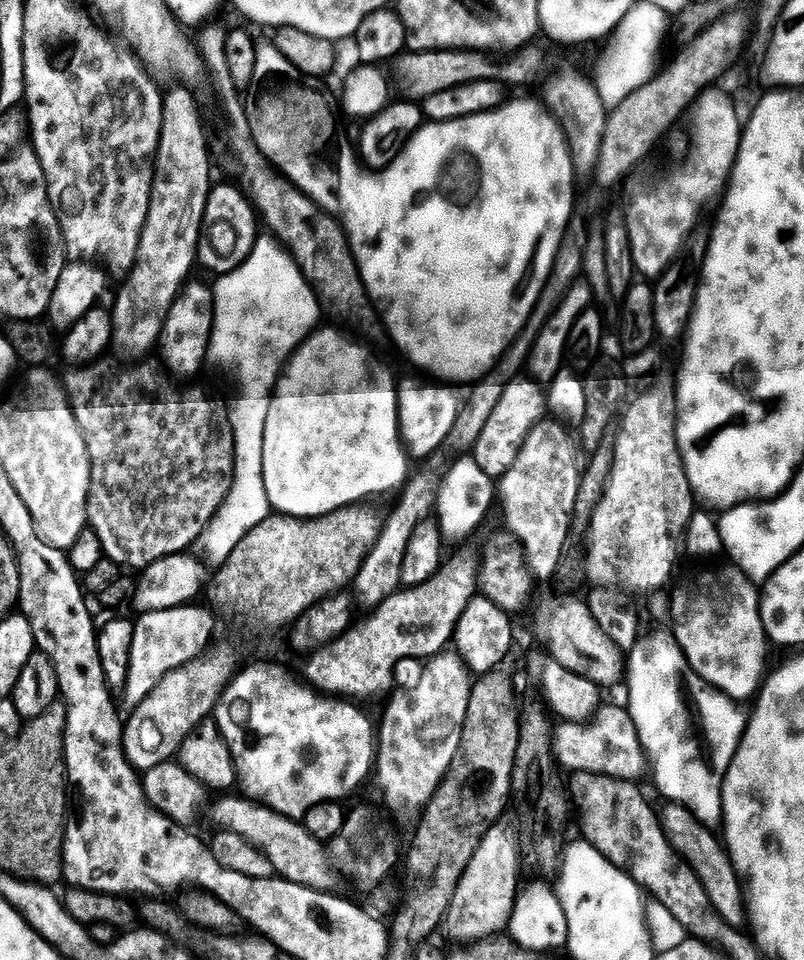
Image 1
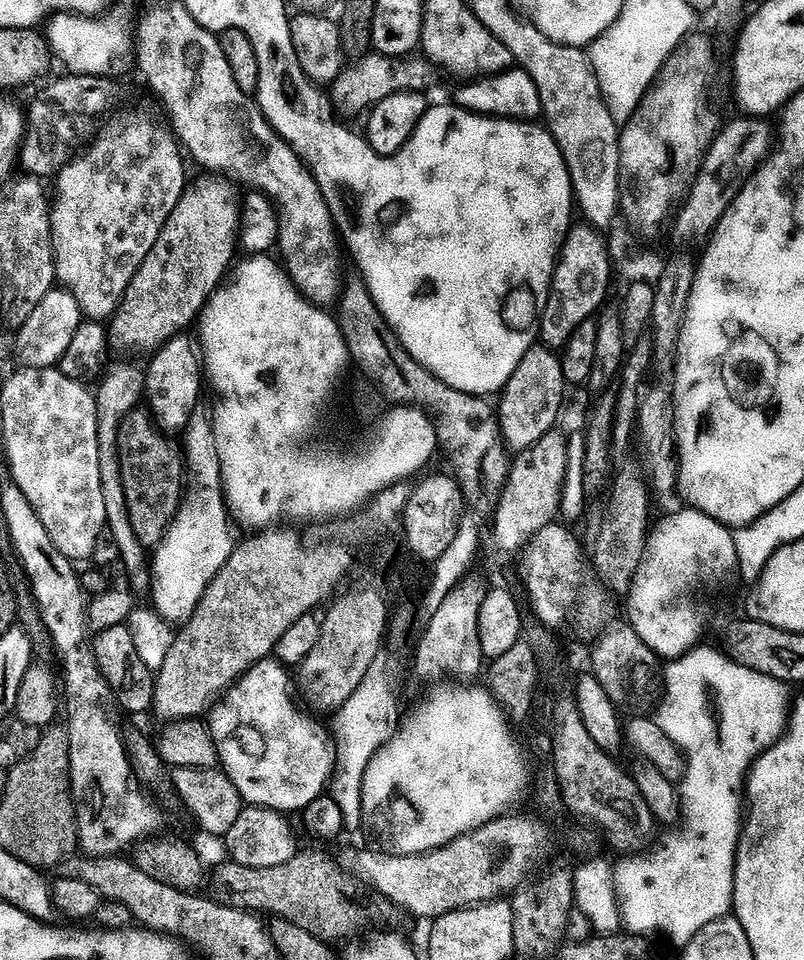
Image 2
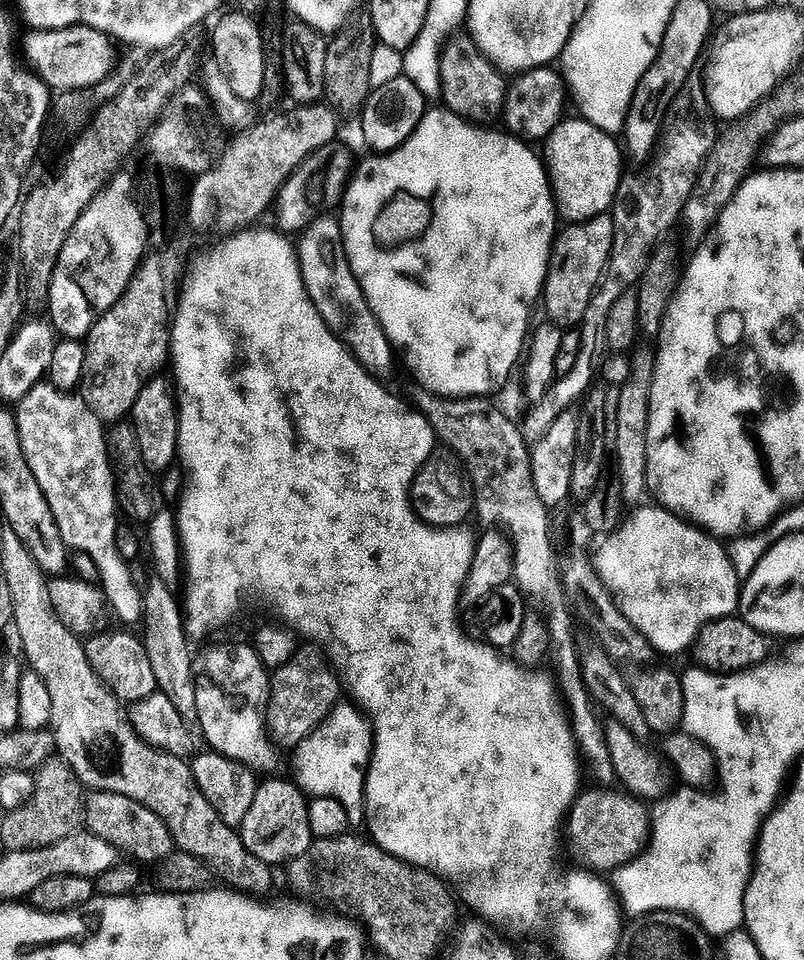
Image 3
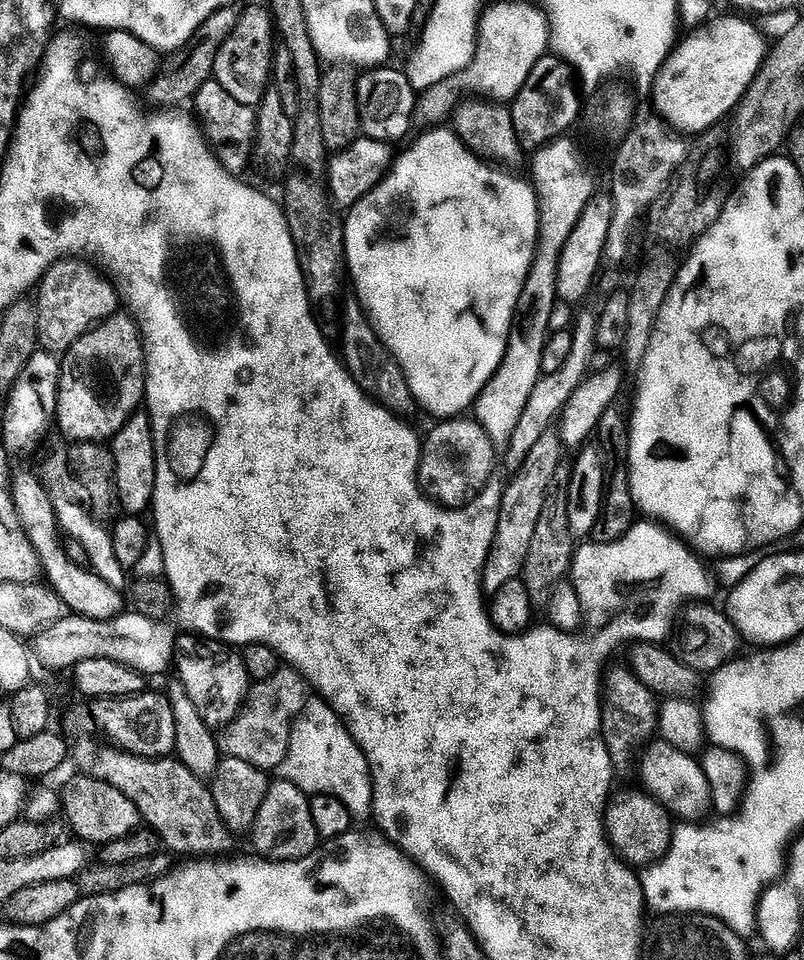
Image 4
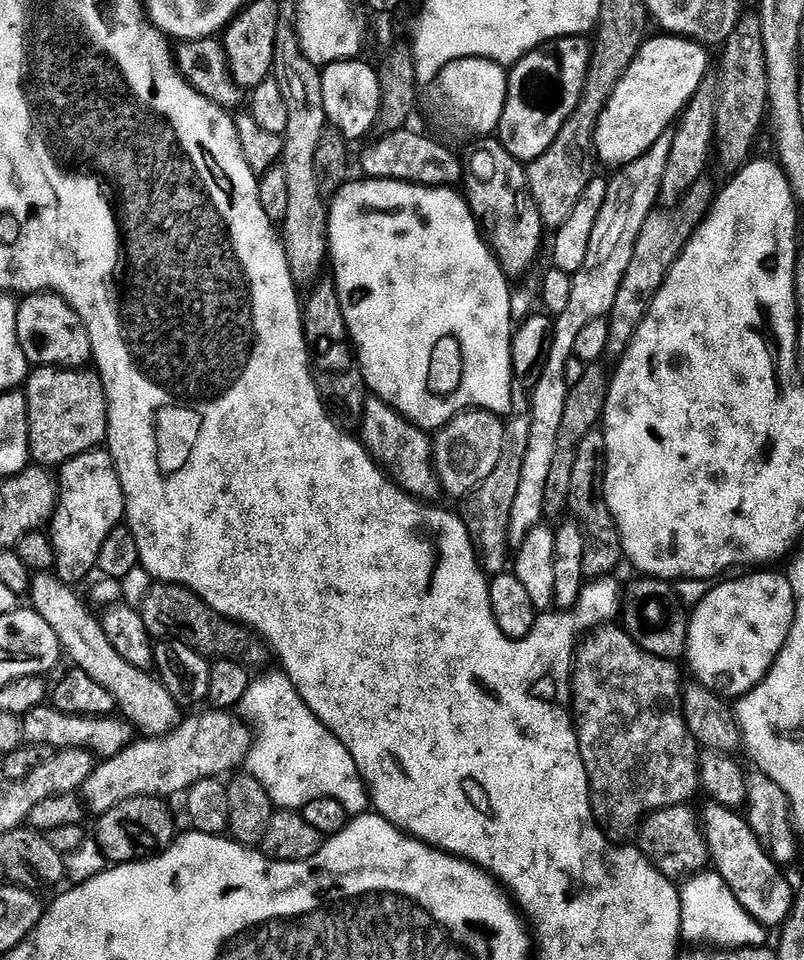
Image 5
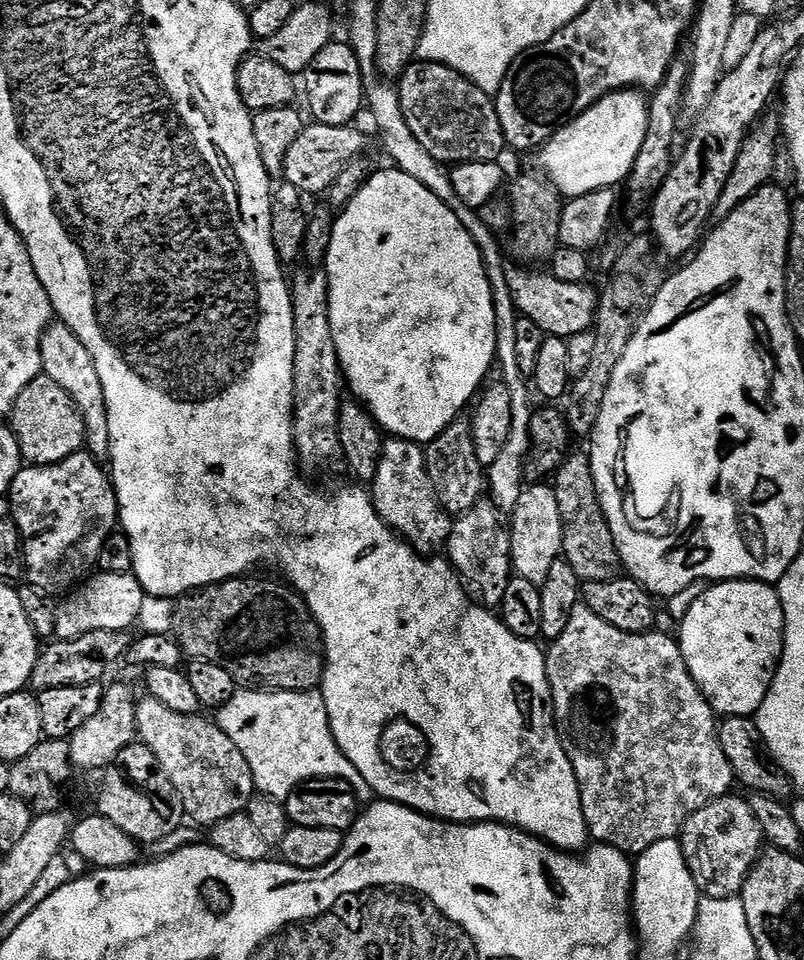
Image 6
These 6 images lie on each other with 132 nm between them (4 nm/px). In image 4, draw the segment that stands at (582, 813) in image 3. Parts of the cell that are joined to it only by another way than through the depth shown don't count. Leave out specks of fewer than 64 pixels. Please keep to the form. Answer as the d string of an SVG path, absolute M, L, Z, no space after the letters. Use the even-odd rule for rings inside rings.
M617 791L609 799L604 813L604 830L608 833L609 844L616 849L616 855L625 864L651 866L667 854L668 845L672 843L674 820L668 809L663 808L647 791L639 791Z

